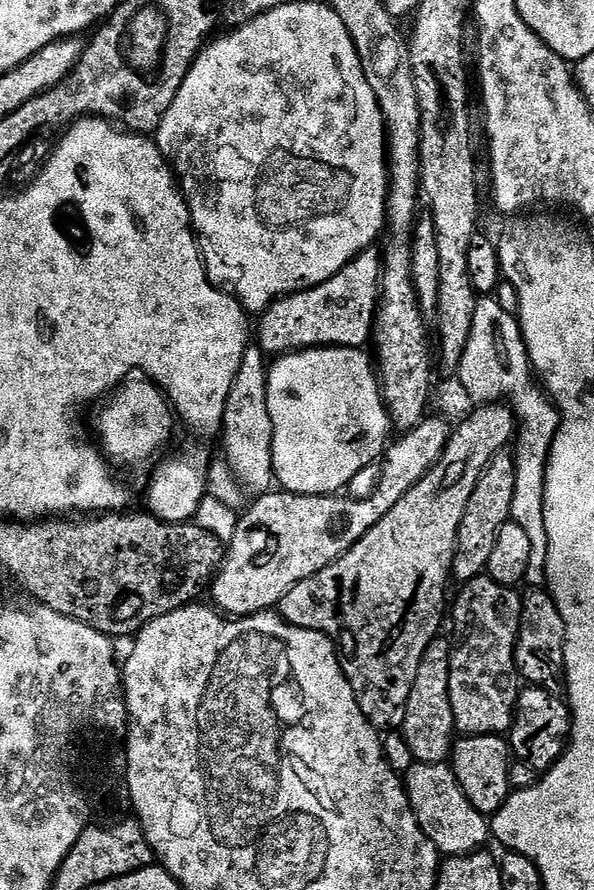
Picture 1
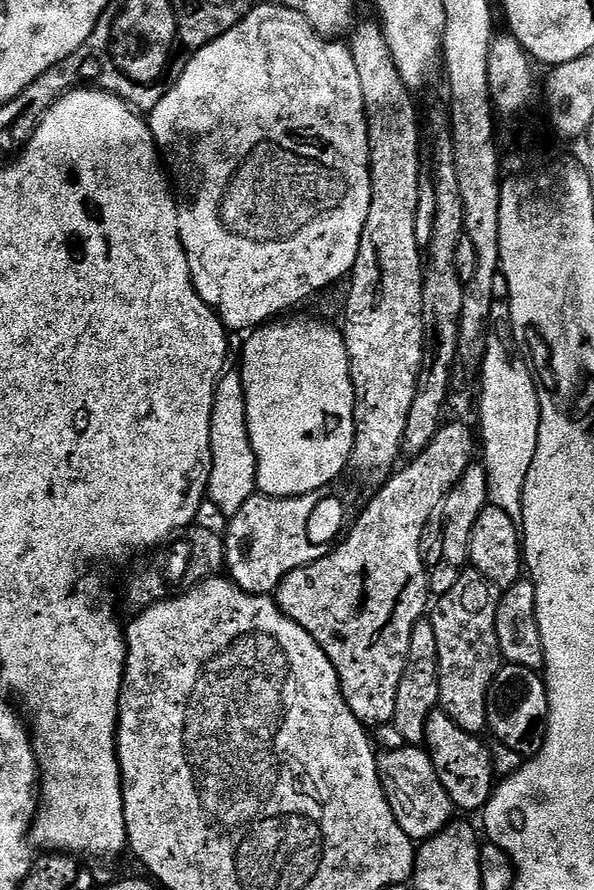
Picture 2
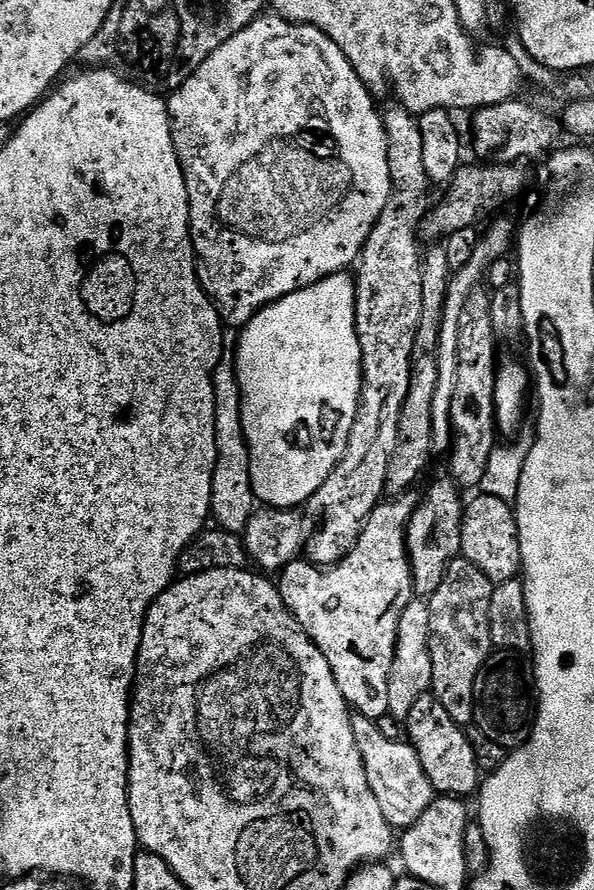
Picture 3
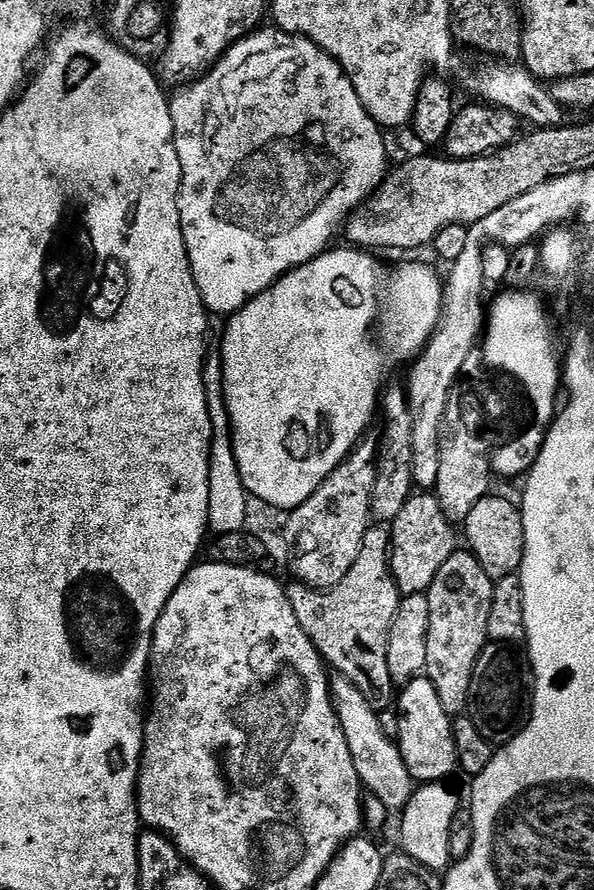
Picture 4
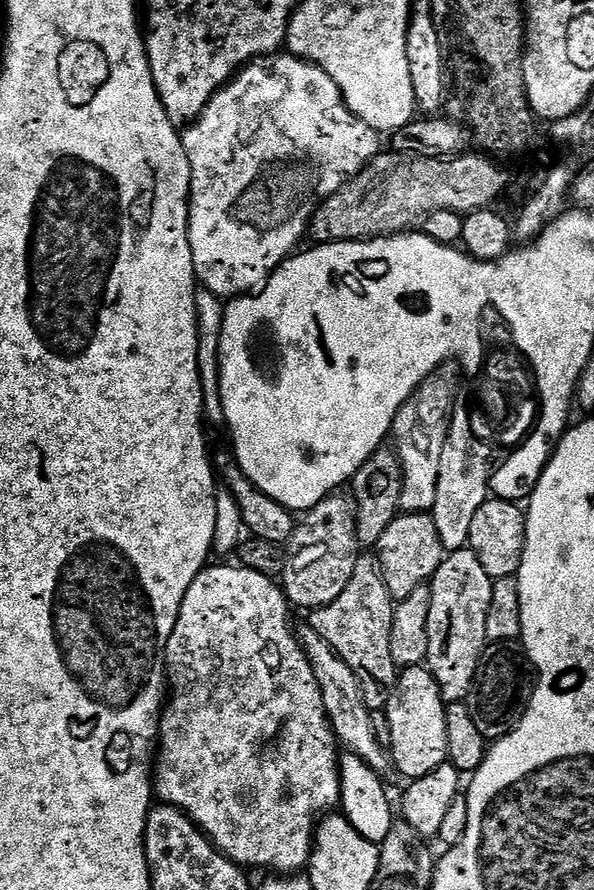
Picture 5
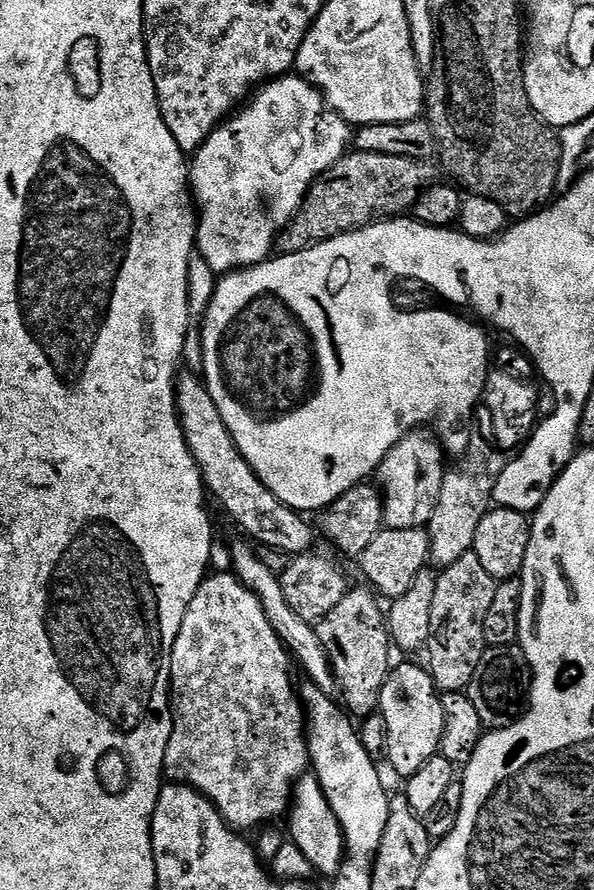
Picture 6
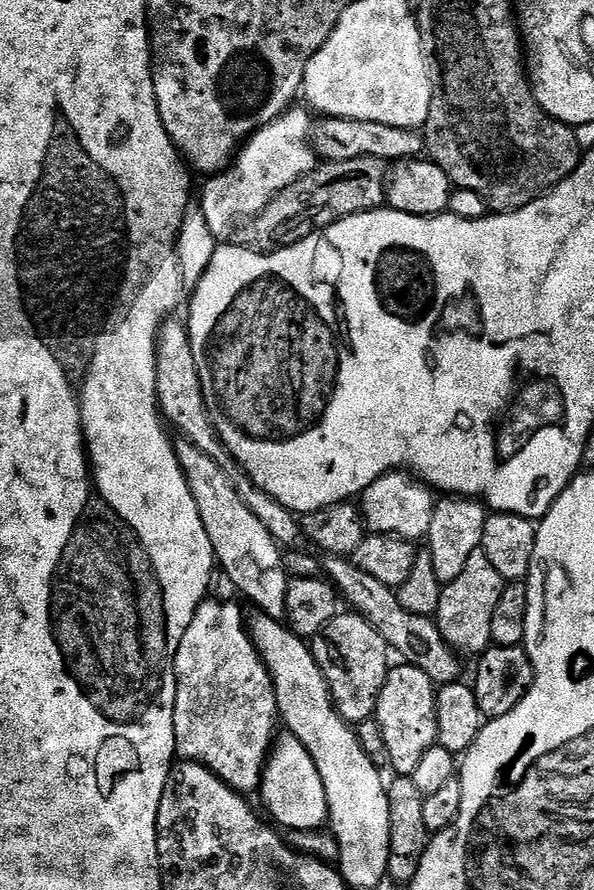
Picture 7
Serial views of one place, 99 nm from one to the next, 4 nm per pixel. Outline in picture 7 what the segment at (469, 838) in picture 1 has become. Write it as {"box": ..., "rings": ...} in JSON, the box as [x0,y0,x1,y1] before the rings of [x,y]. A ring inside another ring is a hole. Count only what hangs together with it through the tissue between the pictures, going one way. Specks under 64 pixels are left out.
{"box":[174,440,290,621],"rings":[[[185,440],[177,441],[174,447],[221,571],[228,574],[236,590],[254,602],[263,615],[279,621],[285,619],[290,579],[283,566],[281,547],[241,501],[229,475],[208,455]]]}

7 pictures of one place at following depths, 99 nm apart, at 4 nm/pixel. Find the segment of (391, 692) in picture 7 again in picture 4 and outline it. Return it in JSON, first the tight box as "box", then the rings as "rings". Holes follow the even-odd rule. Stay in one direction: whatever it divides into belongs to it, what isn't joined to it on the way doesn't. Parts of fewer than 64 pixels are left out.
{"box":[398,674,458,782],"rings":[[[421,674],[409,684],[403,685],[398,692],[398,704],[400,700],[400,738],[398,745],[402,758],[412,778],[416,782],[444,782],[447,776],[457,775],[458,765],[456,763],[456,743],[454,742],[454,720],[442,706],[442,698],[438,698],[438,690],[433,686],[427,675]]]}

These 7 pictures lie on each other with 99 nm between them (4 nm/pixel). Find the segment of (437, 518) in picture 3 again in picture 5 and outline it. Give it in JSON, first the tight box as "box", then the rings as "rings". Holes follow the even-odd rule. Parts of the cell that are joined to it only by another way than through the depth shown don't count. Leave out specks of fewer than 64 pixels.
{"box":[374,512,445,602],"rings":[[[406,512],[397,516],[390,526],[386,526],[374,549],[380,577],[396,602],[410,598],[418,586],[428,584],[438,566],[442,566],[445,555],[442,540],[438,538],[438,526],[434,526],[434,518],[427,512]]]}

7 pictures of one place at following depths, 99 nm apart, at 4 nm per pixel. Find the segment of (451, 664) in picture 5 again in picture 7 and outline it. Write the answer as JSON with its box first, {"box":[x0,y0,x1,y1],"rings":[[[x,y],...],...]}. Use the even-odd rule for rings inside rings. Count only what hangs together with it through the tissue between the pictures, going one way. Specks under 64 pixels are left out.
{"box":[434,551,505,658],"rings":[[[478,551],[470,554],[466,567],[462,574],[458,574],[458,578],[454,578],[454,582],[441,587],[441,600],[436,607],[434,619],[449,648],[460,654],[465,652],[473,658],[488,651],[492,644],[490,621],[494,619],[494,610],[498,606],[498,598],[502,598],[505,583],[502,574],[494,570],[486,554]]]}

